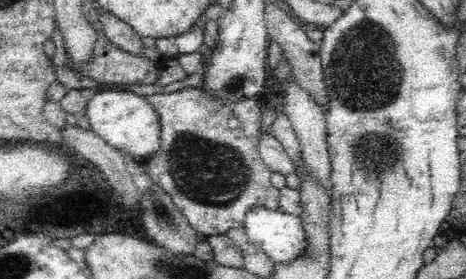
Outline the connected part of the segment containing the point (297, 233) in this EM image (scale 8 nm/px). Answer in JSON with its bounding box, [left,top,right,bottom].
[243,206,307,263]

